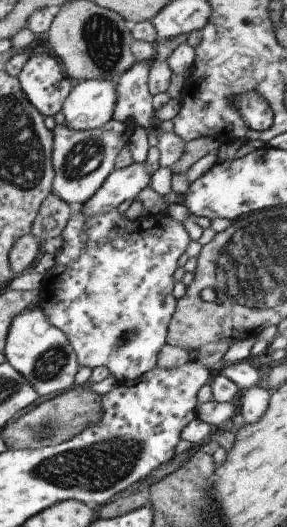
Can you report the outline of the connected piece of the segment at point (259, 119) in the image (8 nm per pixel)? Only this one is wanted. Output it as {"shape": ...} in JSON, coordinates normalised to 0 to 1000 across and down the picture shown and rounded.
{"shape":[[[875,171],[861,178],[833,178],[812,197],[854,224],[868,245],[913,250],[944,239],[944,205],[889,171]]]}

